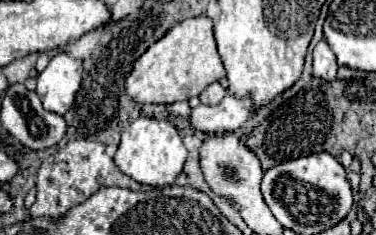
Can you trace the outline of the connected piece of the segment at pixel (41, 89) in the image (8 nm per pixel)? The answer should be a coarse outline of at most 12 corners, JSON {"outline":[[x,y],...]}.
{"outline":[[56,54],[38,76],[42,106],[66,114],[82,82],[82,62]]}

